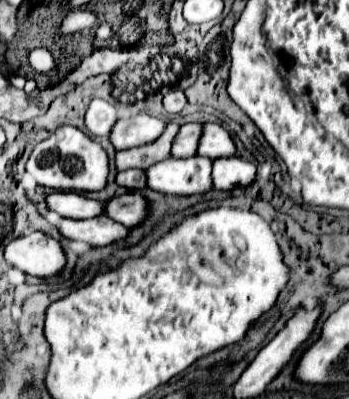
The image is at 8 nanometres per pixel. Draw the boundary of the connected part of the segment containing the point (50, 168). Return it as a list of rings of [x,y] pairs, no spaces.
[[[61,126],[53,136],[37,144],[27,162],[27,172],[41,184],[53,190],[73,190],[73,192],[99,192],[107,184],[109,176],[109,156],[107,152],[85,136],[75,126]]]

